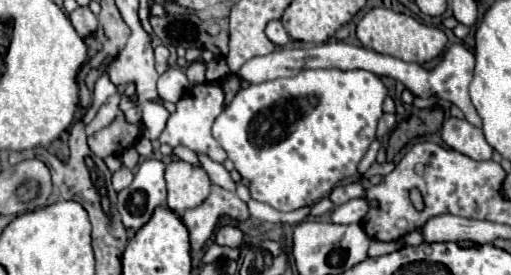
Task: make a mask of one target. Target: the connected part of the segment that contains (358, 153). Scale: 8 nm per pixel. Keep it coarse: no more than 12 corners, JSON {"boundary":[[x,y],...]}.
{"boundary":[[365,70],[241,88],[213,124],[253,200],[359,174],[387,88]]}

